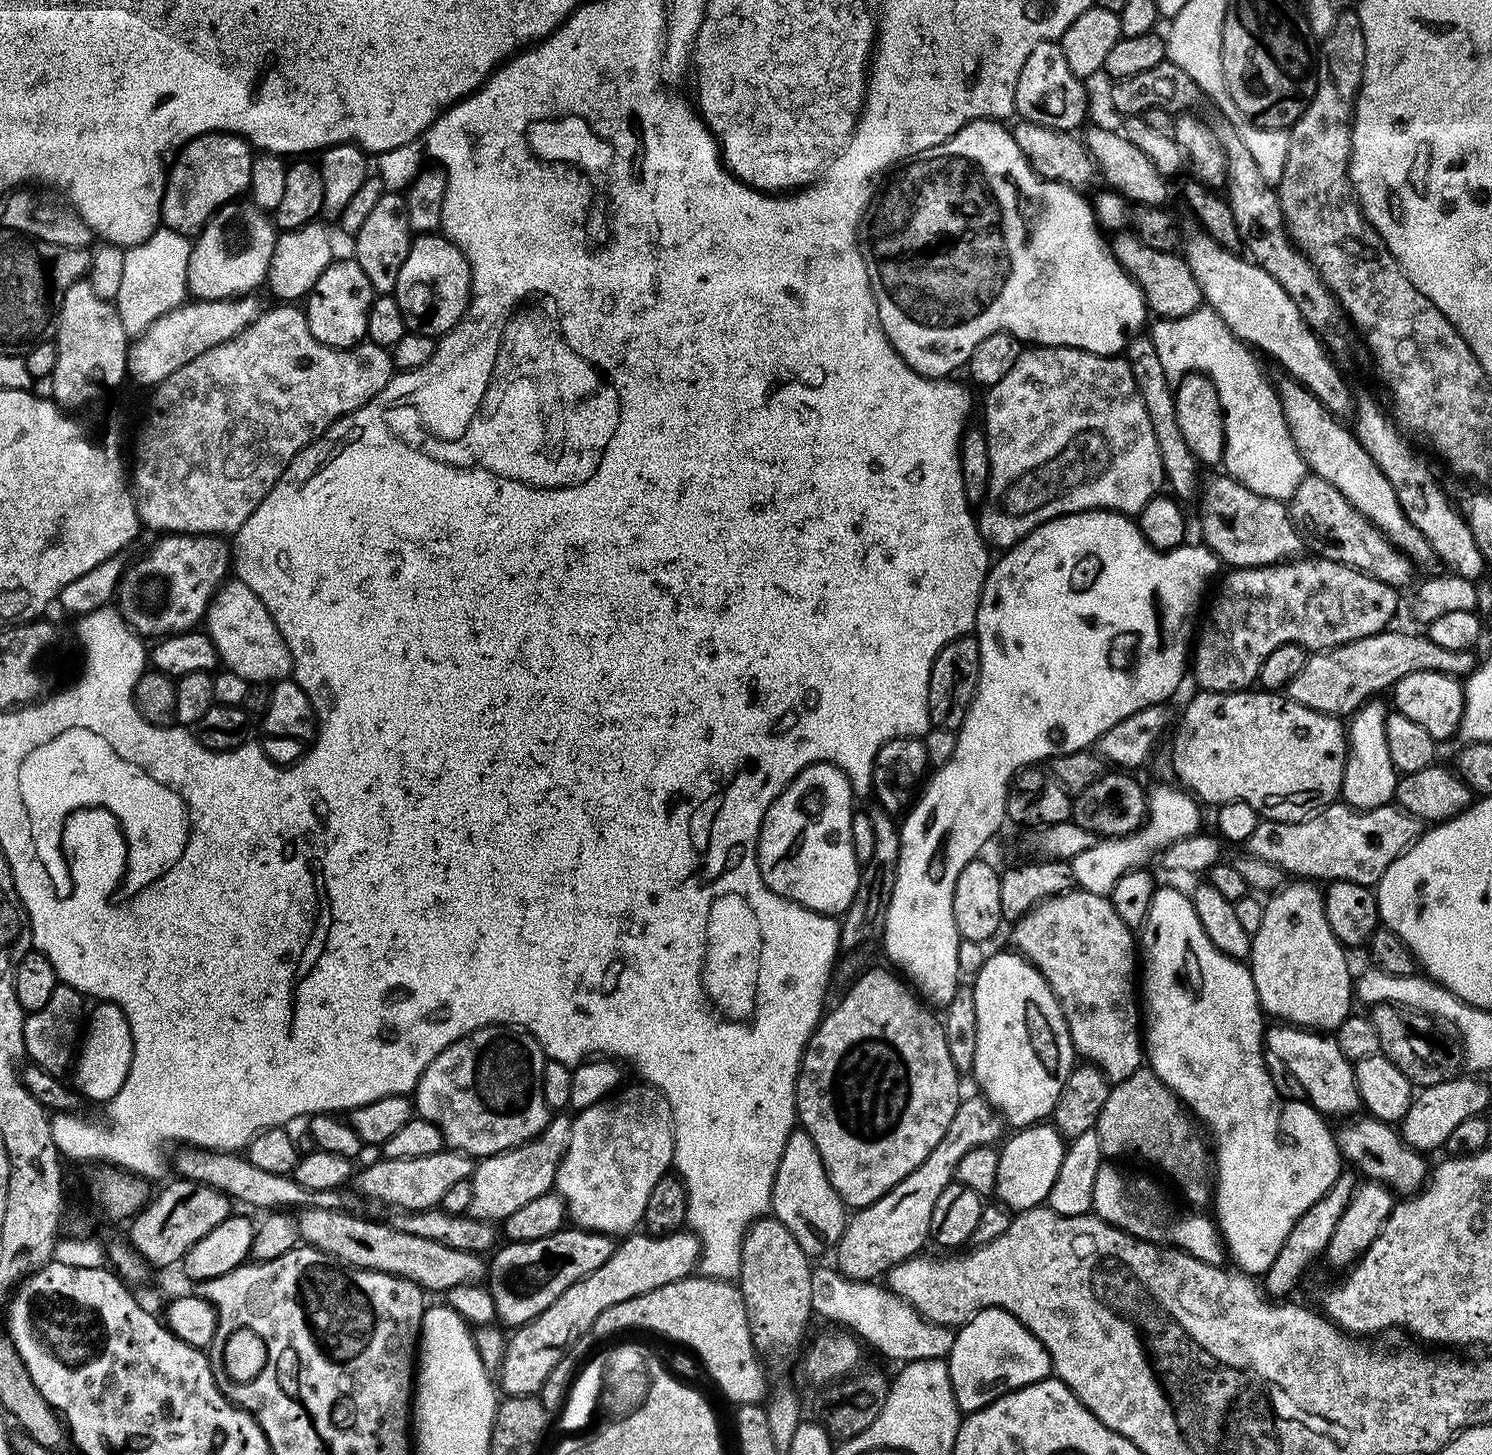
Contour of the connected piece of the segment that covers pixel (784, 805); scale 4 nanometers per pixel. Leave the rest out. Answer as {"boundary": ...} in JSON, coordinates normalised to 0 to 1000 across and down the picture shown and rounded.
{"boundary":[[[544,525],[538,528],[524,546],[521,546],[511,562],[509,575],[507,577],[507,592],[511,606],[513,606],[519,614],[535,620],[544,627],[552,627],[553,630],[560,630],[568,625],[575,612],[578,599],[577,592],[574,590],[571,581],[571,552],[571,537],[564,528],[558,525]]]}

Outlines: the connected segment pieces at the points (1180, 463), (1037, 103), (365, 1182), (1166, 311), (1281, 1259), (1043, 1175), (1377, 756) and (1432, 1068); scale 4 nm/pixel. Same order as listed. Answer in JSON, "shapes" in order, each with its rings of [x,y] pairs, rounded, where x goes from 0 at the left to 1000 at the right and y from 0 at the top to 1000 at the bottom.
{"shapes":[[[[762,230],[756,235],[755,247],[757,252],[757,257],[760,257],[760,263],[763,265],[763,271],[765,271],[765,277],[768,278],[768,285],[771,285],[771,293],[773,293],[773,301],[776,301],[776,312],[779,312],[780,329],[785,340],[792,345],[801,344],[806,337],[804,324],[806,320],[802,313],[795,305],[792,295],[790,293],[790,282],[788,281],[788,268],[782,260],[782,254],[776,247],[776,238],[773,238],[771,230]]],[[[704,27],[696,29],[696,32],[690,34],[690,40],[688,40],[685,51],[682,51],[680,79],[696,87],[712,91],[718,91],[721,87],[723,89],[727,85],[727,79],[729,77],[729,63],[727,58],[727,56],[719,51],[717,45],[714,45],[710,30]]],[[[305,790],[286,793],[286,796],[253,796],[241,808],[241,819],[255,827],[265,827],[263,829],[272,833],[282,833],[294,829],[296,821],[306,812],[314,810],[317,802],[317,795]]],[[[759,158],[747,160],[744,167],[748,179],[765,199],[769,214],[773,218],[786,220],[805,211],[804,197],[803,194],[800,194],[800,188],[798,188],[798,183],[794,179],[793,175],[773,172],[773,169],[768,169],[768,166],[765,166],[765,164]]],[[[906,804],[899,805],[891,818],[889,818],[889,821],[886,821],[886,823],[883,823],[883,826],[881,826],[881,829],[878,829],[878,832],[875,832],[870,840],[867,840],[865,848],[862,848],[862,854],[859,854],[857,859],[857,865],[854,865],[853,869],[846,876],[846,885],[851,891],[865,891],[863,890],[871,884],[874,874],[881,867],[882,863],[887,864],[889,861],[891,851],[894,851],[894,843],[897,843],[897,837],[899,837],[910,816],[910,806]]],[[[702,771],[692,773],[678,779],[679,781],[676,784],[672,784],[673,789],[670,790],[666,822],[674,830],[682,834],[699,828],[702,825],[704,815],[706,815],[706,810],[709,810],[709,801],[712,801],[714,784],[710,777]]],[[[918,482],[909,487],[903,498],[903,520],[898,541],[900,552],[912,558],[921,557],[927,553],[934,552],[936,546],[937,531],[934,524],[932,524],[932,515],[929,513],[929,493],[931,487],[925,482]]],[[[928,689],[919,691],[918,700],[921,708],[924,708],[926,725],[934,730],[934,733],[937,733],[950,748],[958,748],[967,742],[973,742],[979,736],[981,718],[978,711],[973,711],[973,713],[971,713],[968,710],[968,704],[960,699]]]]}

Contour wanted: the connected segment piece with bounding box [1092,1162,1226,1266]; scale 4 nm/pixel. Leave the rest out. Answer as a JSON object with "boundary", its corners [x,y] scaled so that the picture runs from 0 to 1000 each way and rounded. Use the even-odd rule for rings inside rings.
{"boundary":[[[738,799],[736,804],[736,810],[733,810],[733,823],[732,829],[734,835],[737,838],[756,847],[762,852],[771,852],[779,854],[781,856],[790,858],[792,860],[796,860],[800,865],[803,865],[809,869],[820,869],[822,866],[820,850],[814,842],[812,835],[806,836],[806,832],[796,832],[792,836],[780,836],[777,827],[767,816],[761,814],[756,814],[756,811],[747,803],[747,799]]]}

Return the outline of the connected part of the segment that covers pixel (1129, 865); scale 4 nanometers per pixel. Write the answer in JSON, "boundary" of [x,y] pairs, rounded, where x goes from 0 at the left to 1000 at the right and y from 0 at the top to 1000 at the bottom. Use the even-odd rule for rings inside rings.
{"boundary":[[[775,542],[773,544],[771,542],[769,545],[769,557],[763,572],[759,572],[756,575],[735,577],[733,583],[720,589],[717,593],[718,604],[722,611],[731,614],[745,616],[747,606],[749,606],[752,601],[759,599],[761,597],[767,596],[770,593],[769,591],[774,592],[777,586],[787,579],[796,575],[801,575],[805,571],[805,553],[802,548],[796,544],[786,542]]]}

